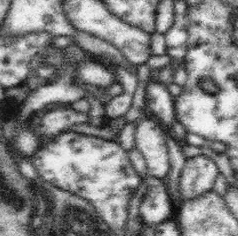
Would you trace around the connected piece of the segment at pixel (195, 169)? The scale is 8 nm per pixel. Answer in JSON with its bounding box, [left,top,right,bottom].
[180,155,218,204]

